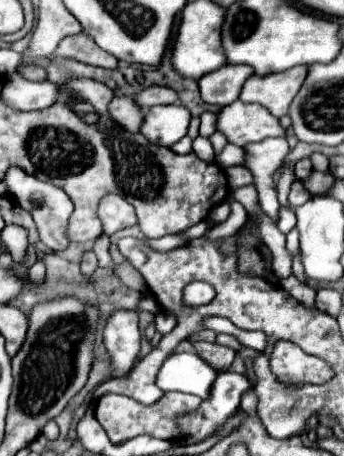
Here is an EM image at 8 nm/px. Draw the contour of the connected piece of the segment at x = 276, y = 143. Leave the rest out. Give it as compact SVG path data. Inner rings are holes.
M264 138L262 142L246 146L246 168L254 174L254 186L258 190L258 202L262 212L278 222L280 204L276 198L276 184L272 182L272 172L280 168L288 154L286 138Z

